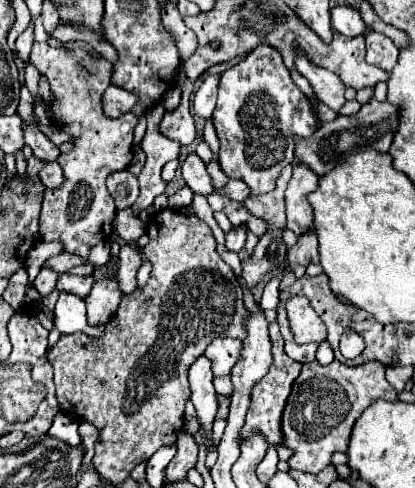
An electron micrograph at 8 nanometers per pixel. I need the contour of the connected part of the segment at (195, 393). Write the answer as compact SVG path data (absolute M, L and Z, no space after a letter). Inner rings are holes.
M206 355L198 357L198 361L194 361L194 365L190 367L190 389L192 389L192 403L196 407L196 417L204 433L204 447L208 453L216 447L212 441L212 425L218 413L218 399L212 385L210 359Z

